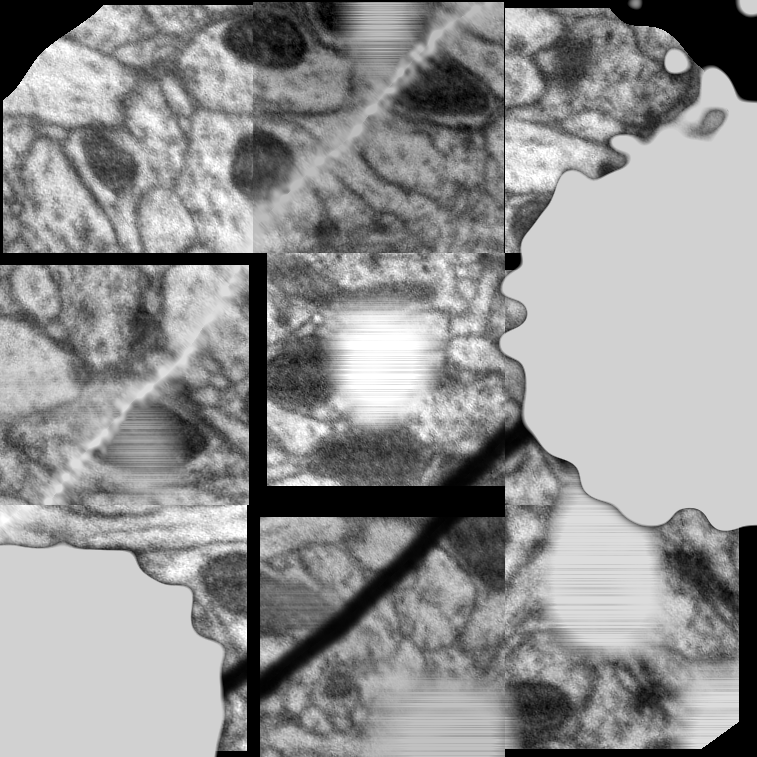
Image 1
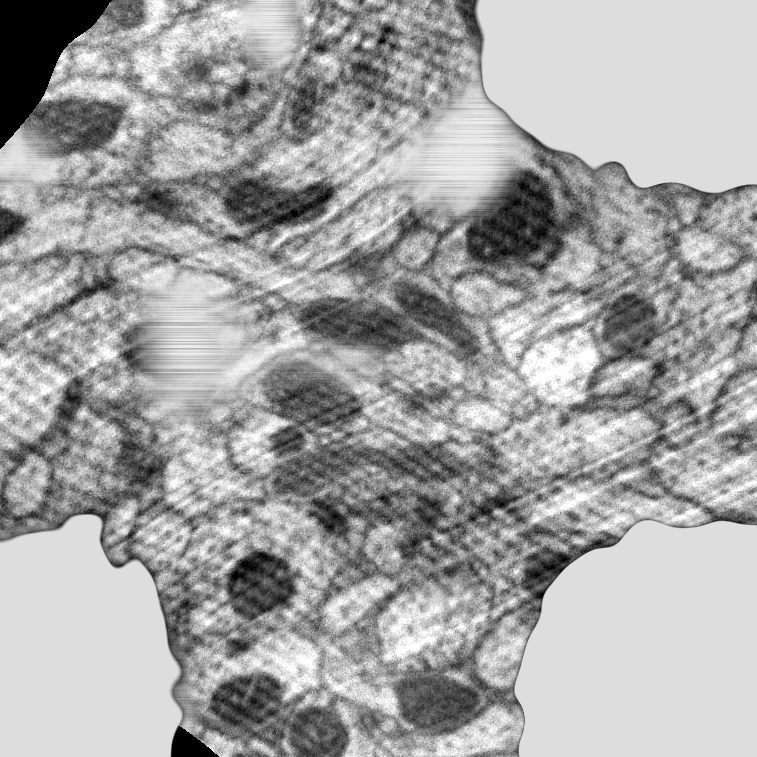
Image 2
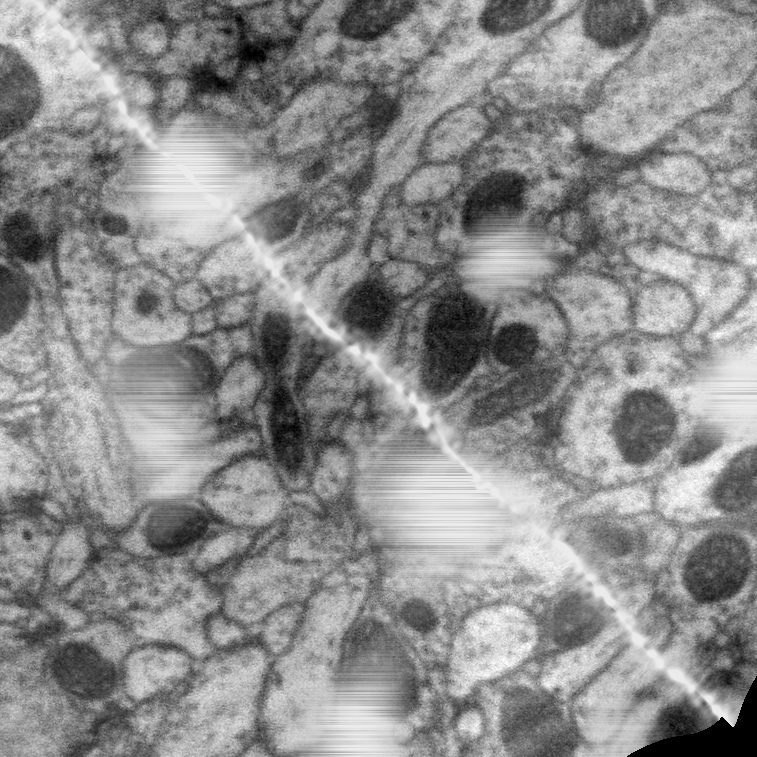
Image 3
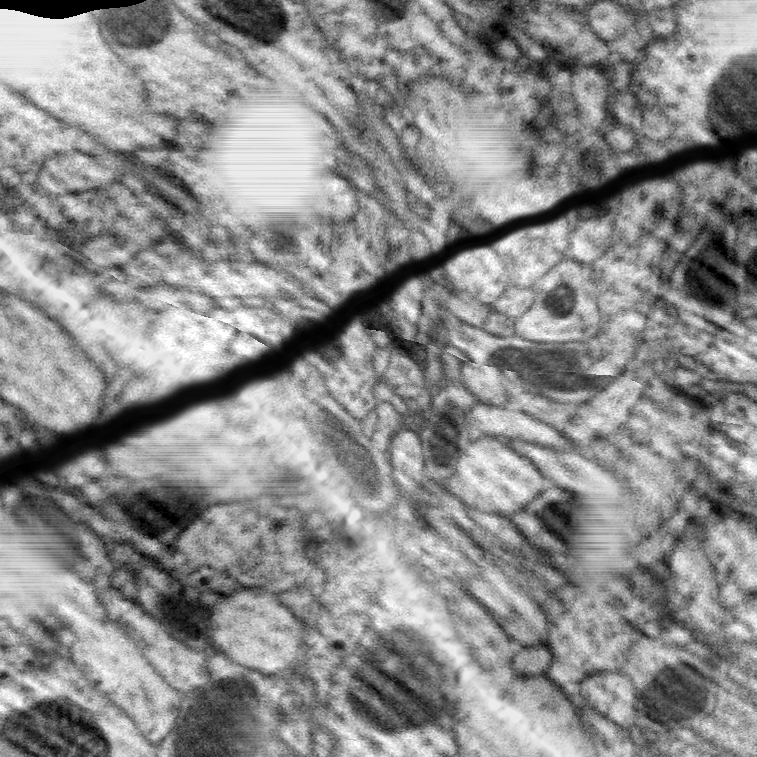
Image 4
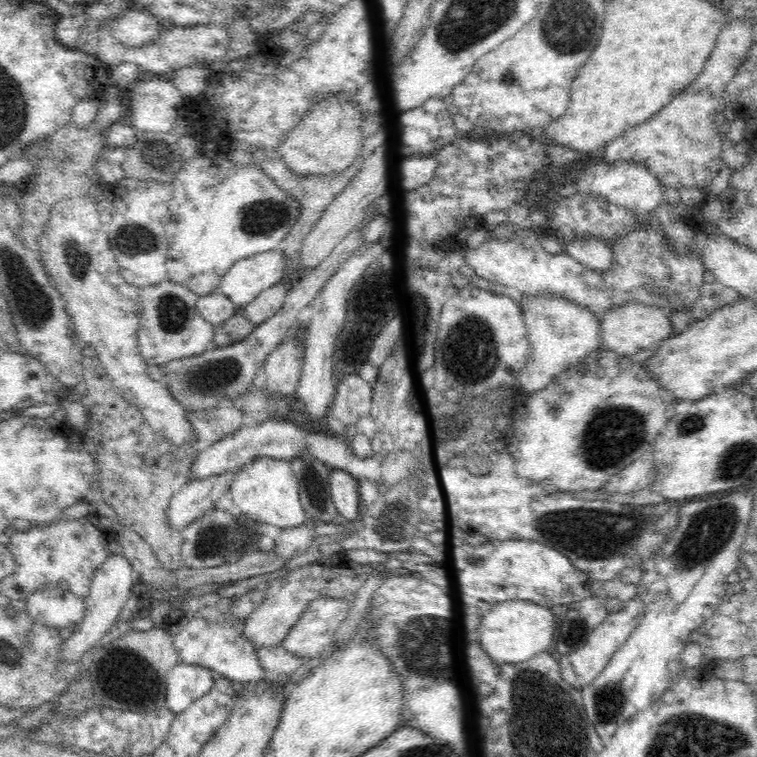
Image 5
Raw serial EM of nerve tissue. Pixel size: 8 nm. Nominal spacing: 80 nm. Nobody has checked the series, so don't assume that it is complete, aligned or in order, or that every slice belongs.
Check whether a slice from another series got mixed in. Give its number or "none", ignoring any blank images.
none

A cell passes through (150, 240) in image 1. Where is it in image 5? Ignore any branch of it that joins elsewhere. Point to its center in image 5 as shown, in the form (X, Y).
(634, 328)

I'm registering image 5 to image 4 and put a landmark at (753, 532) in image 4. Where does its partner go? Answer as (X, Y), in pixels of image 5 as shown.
(60, 537)

